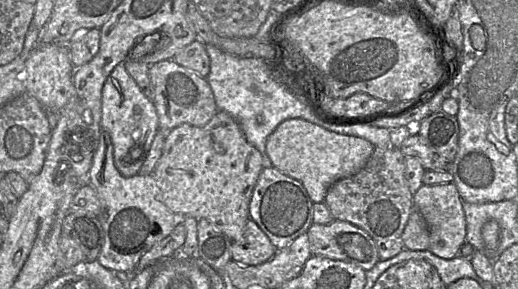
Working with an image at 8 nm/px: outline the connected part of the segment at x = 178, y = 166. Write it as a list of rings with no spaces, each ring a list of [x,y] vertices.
[[[218,110],[204,126],[182,124],[166,132],[162,155],[152,175],[163,203],[178,218],[192,216],[197,220],[206,219],[231,241],[238,241],[250,219],[250,200],[262,170],[260,152],[246,140],[236,120],[227,112]]]

